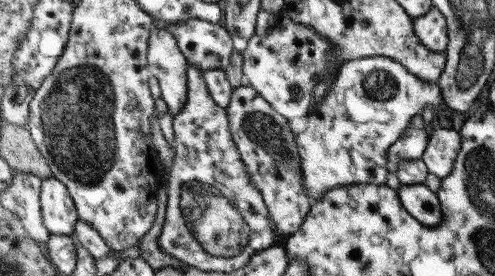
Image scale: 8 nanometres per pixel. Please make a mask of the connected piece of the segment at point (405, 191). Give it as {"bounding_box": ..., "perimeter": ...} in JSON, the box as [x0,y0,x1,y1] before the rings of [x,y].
{"bounding_box":[399,184,443,227],"perimeter":[[[402,184],[399,187],[399,194],[404,207],[428,227],[436,227],[443,222],[443,206],[439,196],[430,191],[425,184]]]}

